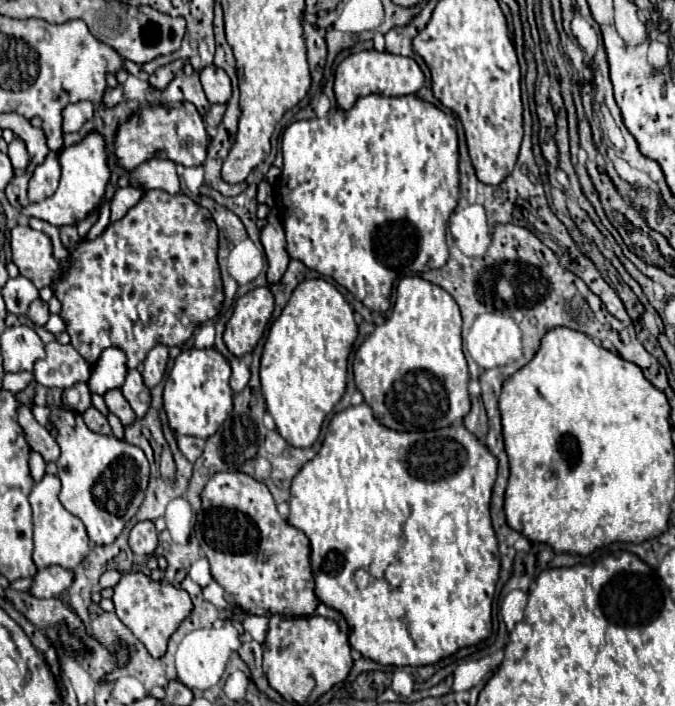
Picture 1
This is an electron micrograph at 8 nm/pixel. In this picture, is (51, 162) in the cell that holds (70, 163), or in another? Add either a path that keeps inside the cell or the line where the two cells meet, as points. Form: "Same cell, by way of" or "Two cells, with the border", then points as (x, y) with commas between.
Two cells, with the border (30, 203), (45, 200), (45, 198), (49, 198), (49, 196), (53, 196), (53, 194), (57, 192), (61, 177), (61, 167), (58, 160), (58, 153)

